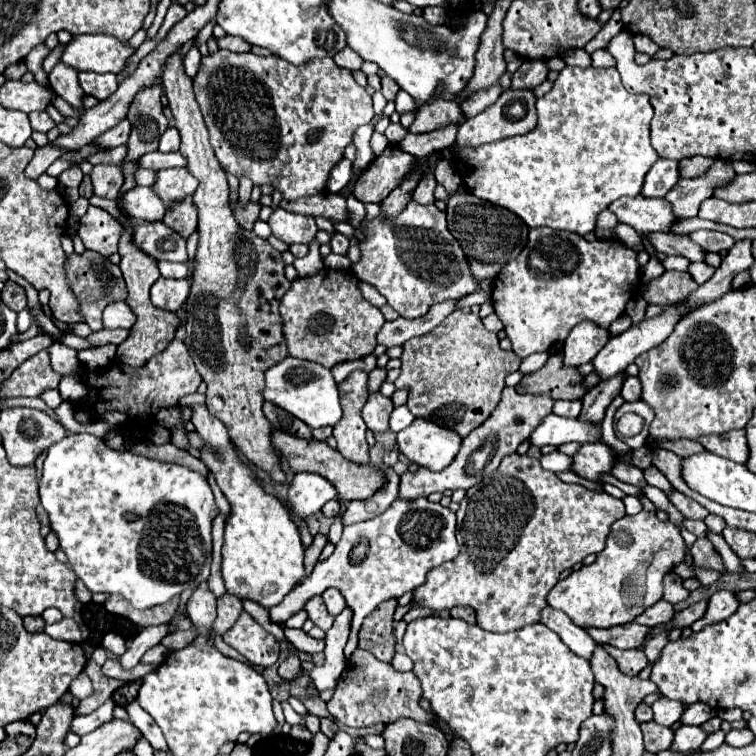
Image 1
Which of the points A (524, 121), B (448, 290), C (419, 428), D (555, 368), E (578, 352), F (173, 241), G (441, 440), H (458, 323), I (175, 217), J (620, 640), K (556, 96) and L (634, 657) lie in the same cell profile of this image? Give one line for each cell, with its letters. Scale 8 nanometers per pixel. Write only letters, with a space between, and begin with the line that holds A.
A
B
C G
D
E
F
H
I
J
K
L

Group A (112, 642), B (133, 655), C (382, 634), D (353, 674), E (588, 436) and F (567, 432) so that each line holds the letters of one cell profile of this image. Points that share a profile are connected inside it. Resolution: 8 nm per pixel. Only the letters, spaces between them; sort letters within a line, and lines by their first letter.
A
B
C
D
E F

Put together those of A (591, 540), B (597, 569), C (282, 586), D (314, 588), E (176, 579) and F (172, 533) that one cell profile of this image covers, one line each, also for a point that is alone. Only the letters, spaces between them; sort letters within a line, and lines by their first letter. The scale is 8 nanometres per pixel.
A
B
C
D
E F

